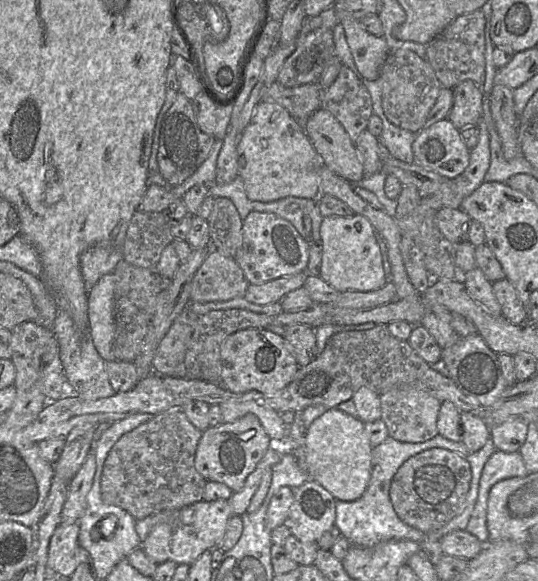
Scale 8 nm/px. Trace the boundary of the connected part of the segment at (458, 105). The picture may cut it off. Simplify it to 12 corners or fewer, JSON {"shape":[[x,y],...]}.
{"shape":[[472,80],[453,88],[447,119],[460,129],[477,126],[483,92]]}

